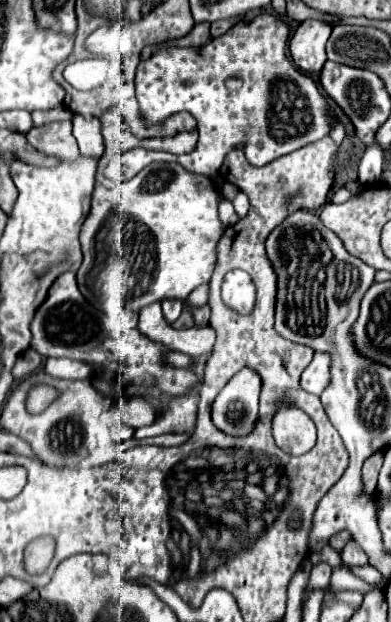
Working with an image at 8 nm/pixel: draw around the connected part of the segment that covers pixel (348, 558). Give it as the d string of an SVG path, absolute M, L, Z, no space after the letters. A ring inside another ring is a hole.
M348 541L340 555L342 555L342 561L346 565L350 565L350 567L360 567L360 565L366 565L368 563L366 553L362 553L362 549L358 549L358 543L356 541Z

